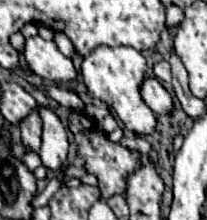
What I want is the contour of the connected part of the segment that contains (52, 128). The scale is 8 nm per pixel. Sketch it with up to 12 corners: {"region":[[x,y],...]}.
{"region":[[37,107],[43,121],[39,157],[49,171],[67,165],[67,127],[55,111]]}

